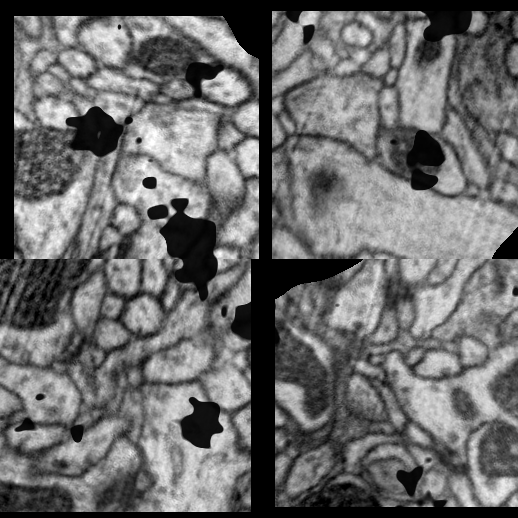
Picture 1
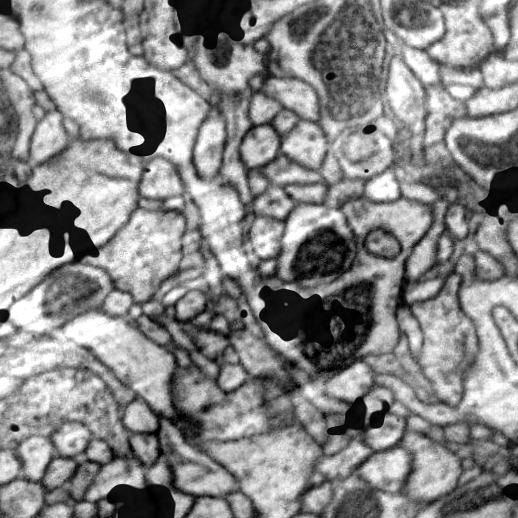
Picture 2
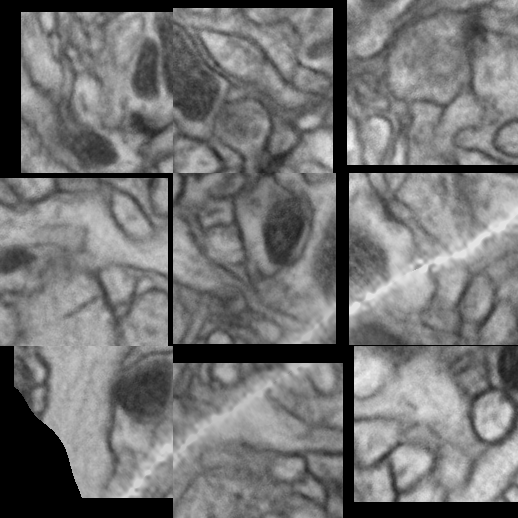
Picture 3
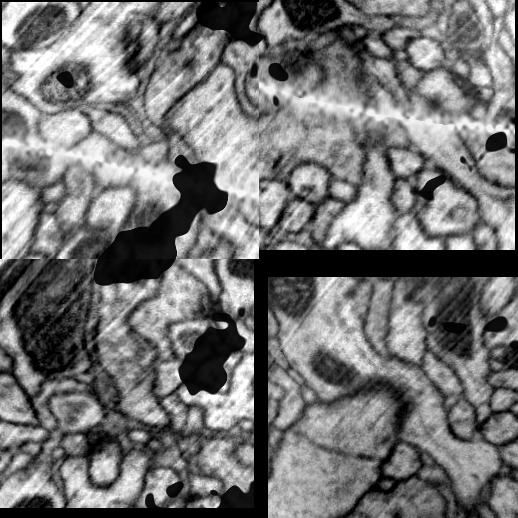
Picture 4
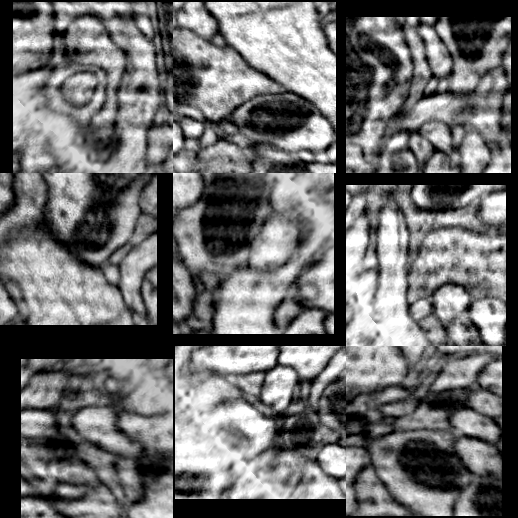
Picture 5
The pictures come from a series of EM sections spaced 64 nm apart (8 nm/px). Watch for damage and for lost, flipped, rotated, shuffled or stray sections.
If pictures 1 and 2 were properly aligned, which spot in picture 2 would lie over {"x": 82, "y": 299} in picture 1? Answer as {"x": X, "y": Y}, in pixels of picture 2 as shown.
{"x": 312, "y": 96}

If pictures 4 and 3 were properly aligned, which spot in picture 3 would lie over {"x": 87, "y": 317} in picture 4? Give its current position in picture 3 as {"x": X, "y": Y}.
{"x": 193, "y": 44}

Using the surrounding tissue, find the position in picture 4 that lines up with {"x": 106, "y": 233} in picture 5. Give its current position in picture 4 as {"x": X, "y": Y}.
{"x": 309, "y": 361}

